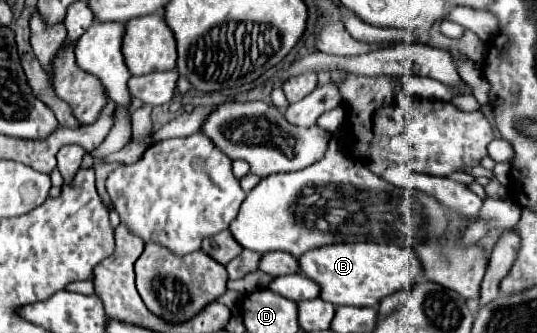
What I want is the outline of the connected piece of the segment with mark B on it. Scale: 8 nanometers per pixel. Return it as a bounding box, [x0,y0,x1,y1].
[299,243,421,307]

